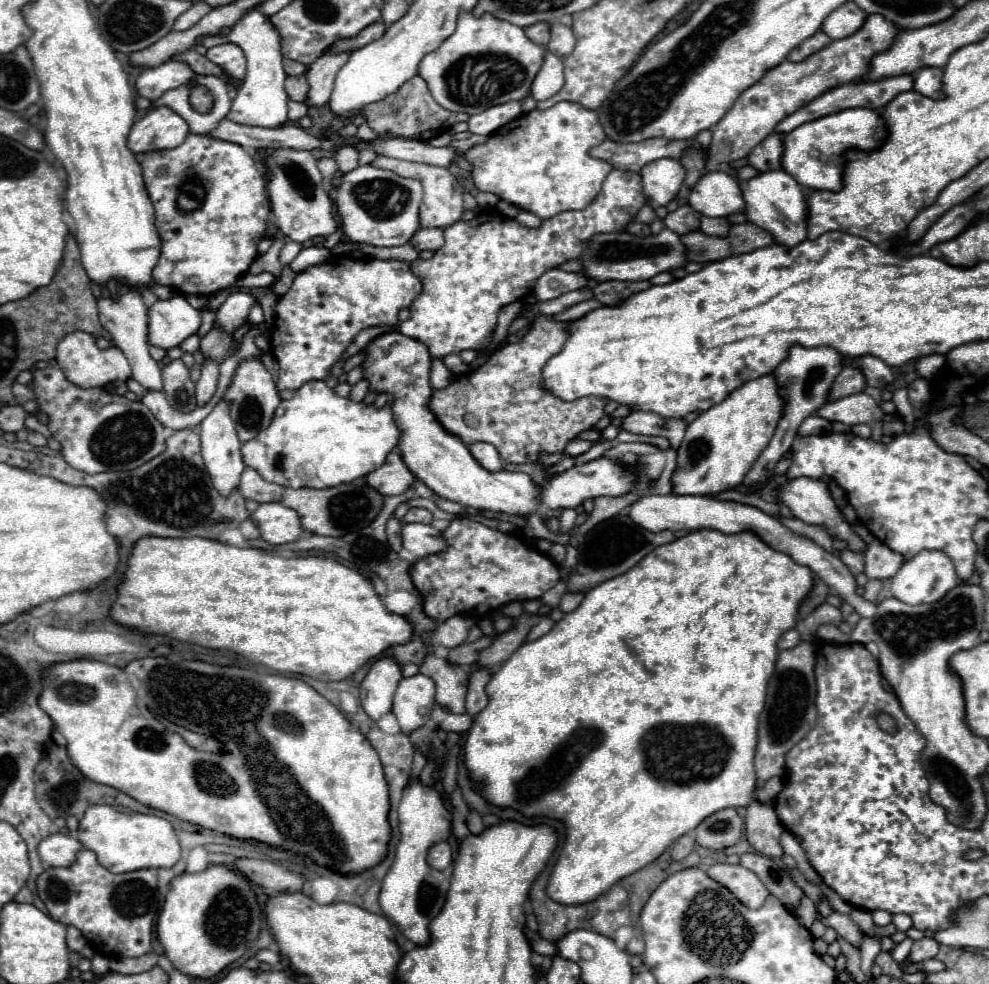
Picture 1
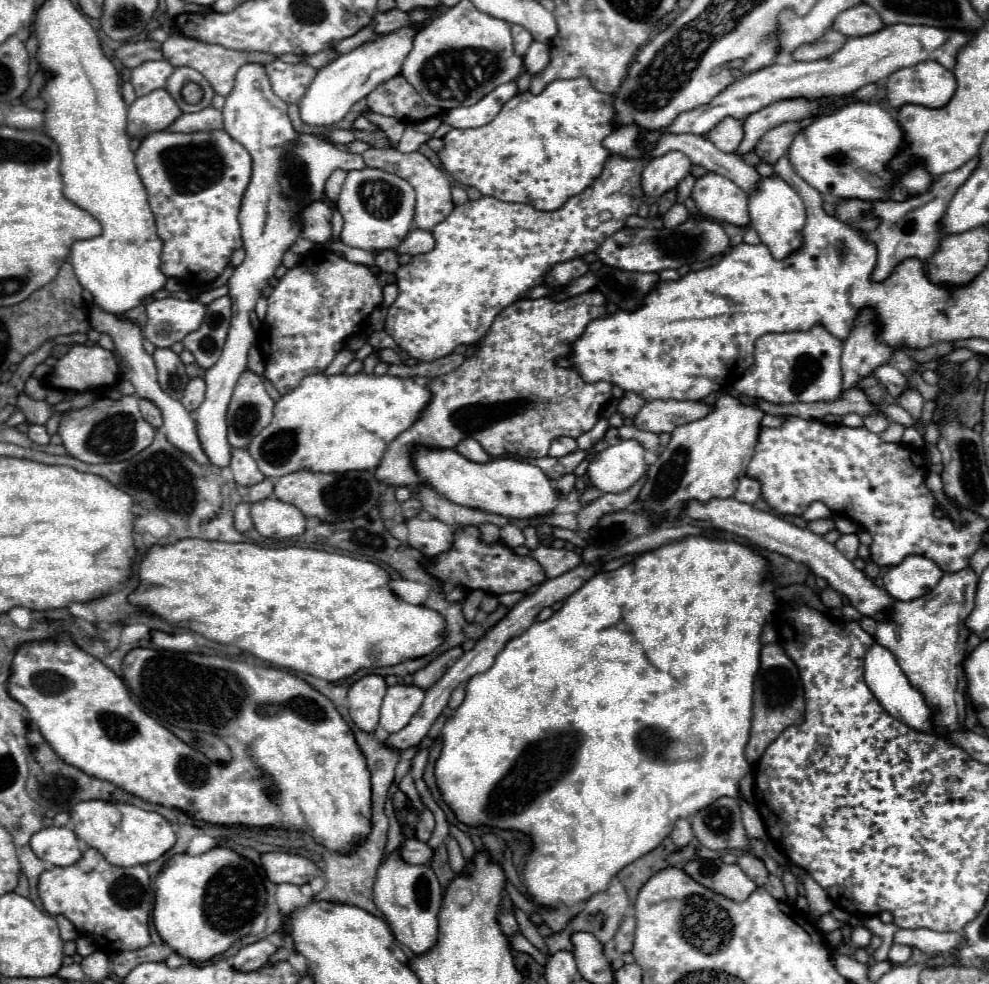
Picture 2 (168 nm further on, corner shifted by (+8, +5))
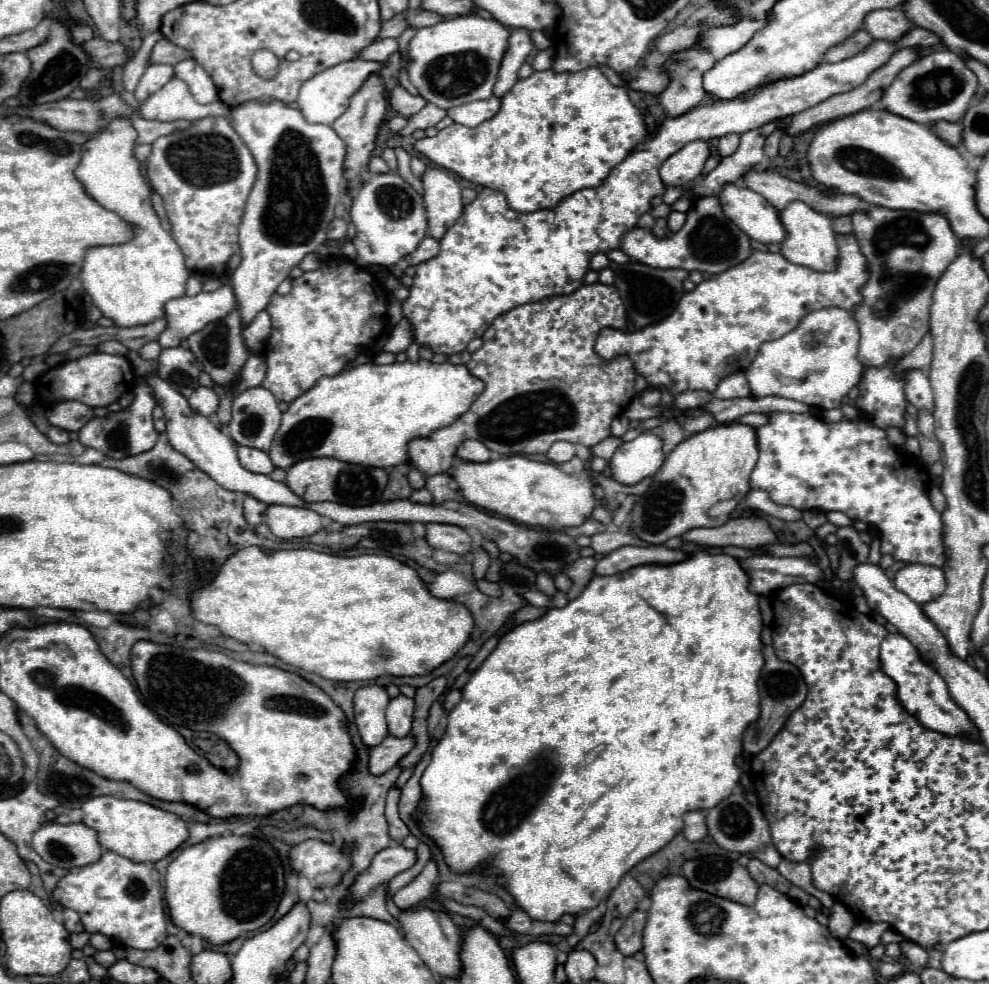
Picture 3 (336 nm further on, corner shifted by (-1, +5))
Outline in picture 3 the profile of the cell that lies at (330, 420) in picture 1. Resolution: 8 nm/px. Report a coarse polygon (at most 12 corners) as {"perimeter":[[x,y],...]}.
{"perimeter":[[354,365],[294,399],[270,459],[408,461],[484,383],[466,365]]}

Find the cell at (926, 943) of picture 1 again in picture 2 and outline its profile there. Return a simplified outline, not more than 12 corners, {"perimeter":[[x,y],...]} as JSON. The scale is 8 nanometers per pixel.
{"perimeter":[[893,945],[889,961],[895,965],[911,959],[909,945]]}

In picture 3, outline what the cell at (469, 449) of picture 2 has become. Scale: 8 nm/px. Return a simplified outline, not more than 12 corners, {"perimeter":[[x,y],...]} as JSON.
{"perimeter":[[466,439],[456,457],[470,463],[490,461],[492,453],[476,439]]}

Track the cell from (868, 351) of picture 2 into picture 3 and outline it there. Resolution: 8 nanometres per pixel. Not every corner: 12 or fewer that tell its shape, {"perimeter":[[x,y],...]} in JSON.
{"perimeter":[[870,207],[852,225],[870,273],[858,359],[928,333],[962,253],[940,213]]}

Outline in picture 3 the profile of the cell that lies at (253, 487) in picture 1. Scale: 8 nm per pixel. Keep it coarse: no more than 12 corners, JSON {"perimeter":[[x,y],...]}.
{"perimeter":[[238,445],[242,467],[270,475],[270,457],[260,449]]}

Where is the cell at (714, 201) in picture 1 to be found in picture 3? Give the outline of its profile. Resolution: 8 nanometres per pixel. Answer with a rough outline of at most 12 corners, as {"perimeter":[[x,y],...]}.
{"perimeter":[[726,185],[724,215],[750,239],[782,243],[778,209],[748,187]]}

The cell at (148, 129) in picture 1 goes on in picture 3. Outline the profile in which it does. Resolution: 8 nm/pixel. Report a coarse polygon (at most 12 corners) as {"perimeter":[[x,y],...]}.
{"perimeter":[[172,77],[140,105],[144,119],[196,121],[230,115],[216,101],[200,105],[188,85]]}

